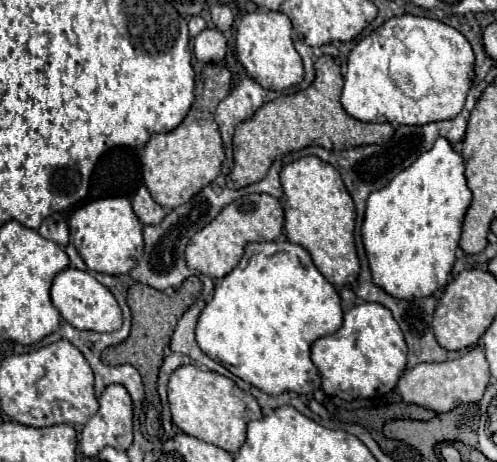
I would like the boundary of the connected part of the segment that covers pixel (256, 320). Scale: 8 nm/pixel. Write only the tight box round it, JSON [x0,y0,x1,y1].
[196,241,342,395]

